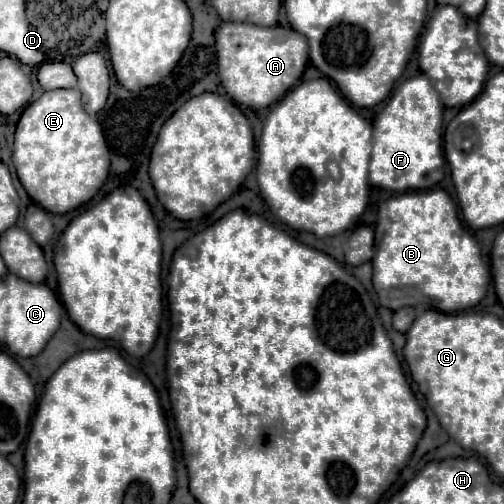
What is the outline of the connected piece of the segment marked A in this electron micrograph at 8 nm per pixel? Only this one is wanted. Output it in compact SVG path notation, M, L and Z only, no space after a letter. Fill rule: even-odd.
M222 23L216 31L218 75L226 93L252 109L266 109L296 85L309 64L308 41L286 27L260 27L250 23Z

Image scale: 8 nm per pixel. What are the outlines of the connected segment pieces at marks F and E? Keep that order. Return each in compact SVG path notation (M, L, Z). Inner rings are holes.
M416 75L416 77L410 77L406 81L402 81L390 101L386 103L386 107L374 118L374 120L368 120L372 123L372 159L370 159L370 183L376 185L376 187L382 187L382 189L390 189L390 191L408 191L408 189L430 189L434 187L442 177L444 177L444 153L442 153L442 101L440 101L440 95L438 91L434 89L432 81L426 77L426 75Z
M78 89L46 91L40 99L36 99L32 105L26 107L26 111L22 113L20 121L16 124L14 151L12 151L12 160L8 163L12 162L16 167L16 176L22 187L26 189L26 193L46 211L56 215L74 211L76 207L88 203L100 191L102 183L108 177L110 155L108 155L106 139L102 135L102 127L92 115L84 111Z

